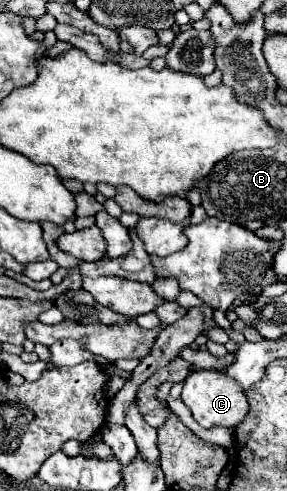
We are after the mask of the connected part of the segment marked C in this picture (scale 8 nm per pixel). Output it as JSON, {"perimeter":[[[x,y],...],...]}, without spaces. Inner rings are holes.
{"perimeter":[[[194,371],[186,377],[184,389],[182,389],[182,401],[192,411],[192,417],[196,423],[204,429],[210,429],[214,425],[224,427],[236,427],[238,421],[242,421],[242,415],[246,415],[246,395],[238,391],[236,383],[230,383],[230,377],[220,371]]]}

